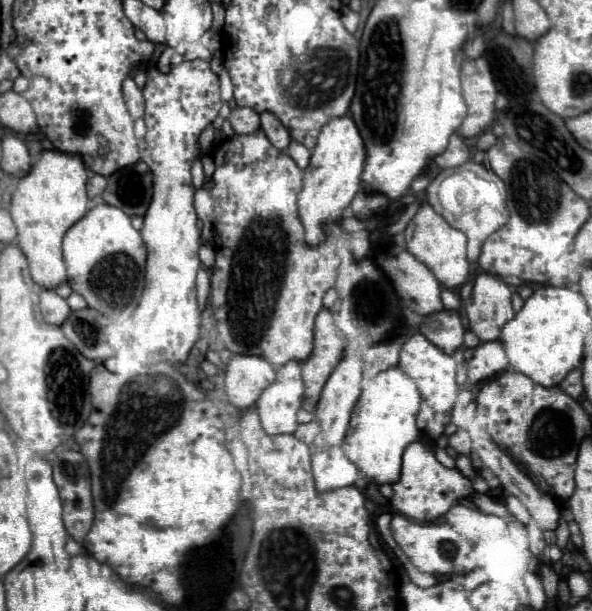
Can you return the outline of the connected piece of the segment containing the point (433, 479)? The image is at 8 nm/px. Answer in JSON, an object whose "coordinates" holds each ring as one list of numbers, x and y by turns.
{"coordinates":[[412,442,402,456,402,470,400,470,400,484,392,484,392,498,390,504,396,512,404,514,410,520,430,522,444,516,460,498,466,498,474,492,470,480,464,478,458,470,444,468,432,452,430,442]]}

